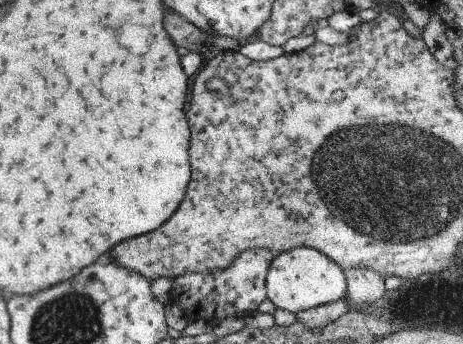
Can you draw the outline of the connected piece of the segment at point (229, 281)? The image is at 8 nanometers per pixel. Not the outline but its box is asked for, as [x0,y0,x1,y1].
[170,249,273,327]

